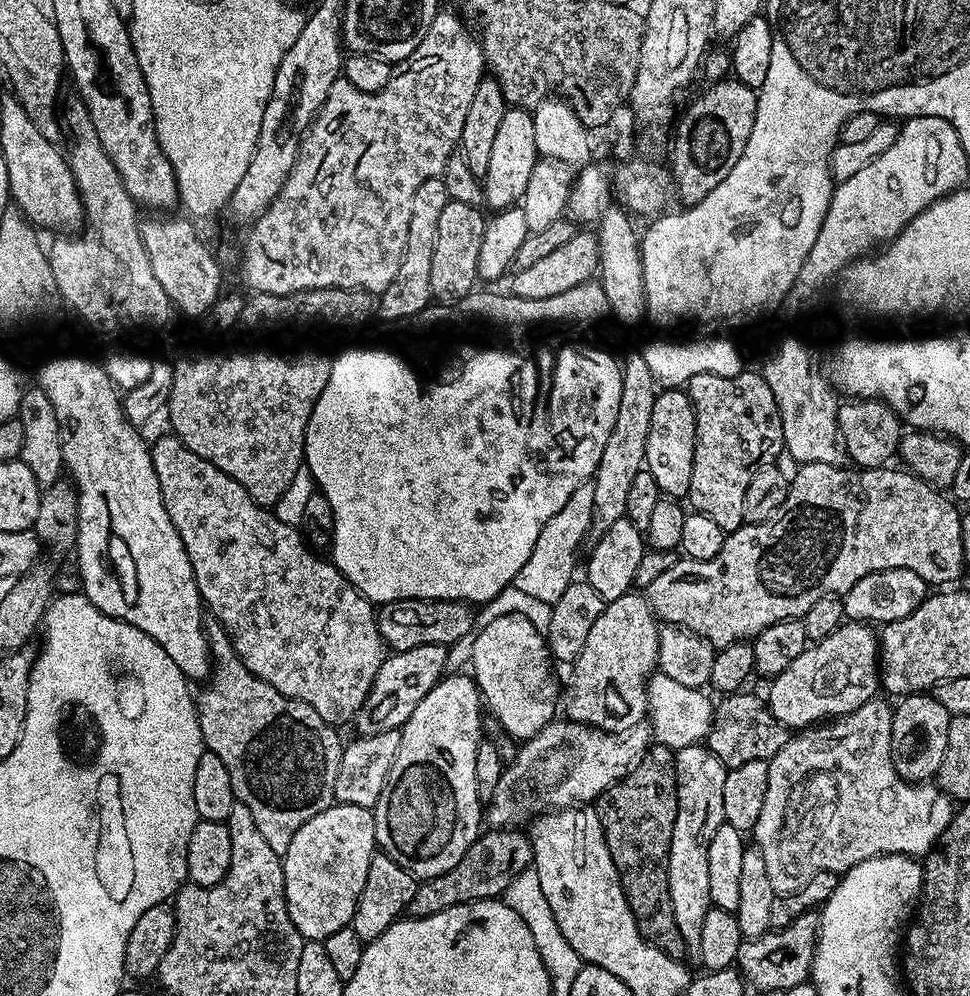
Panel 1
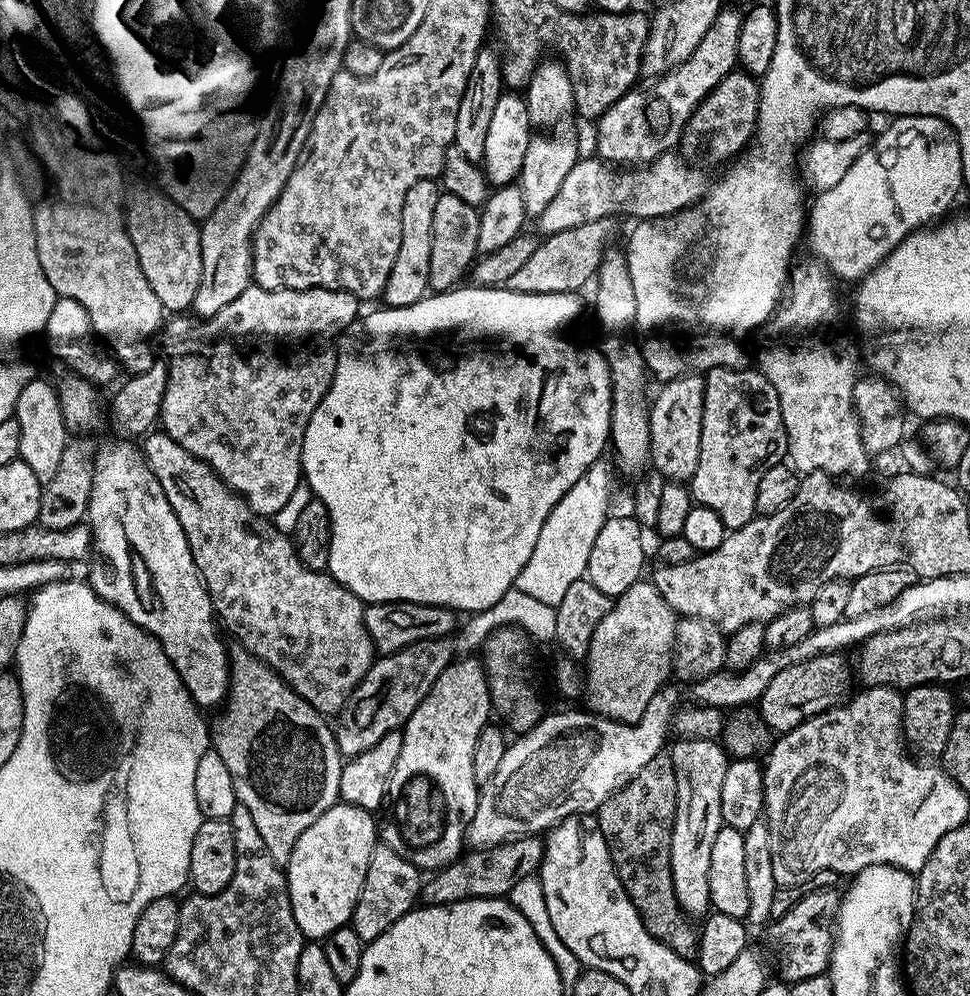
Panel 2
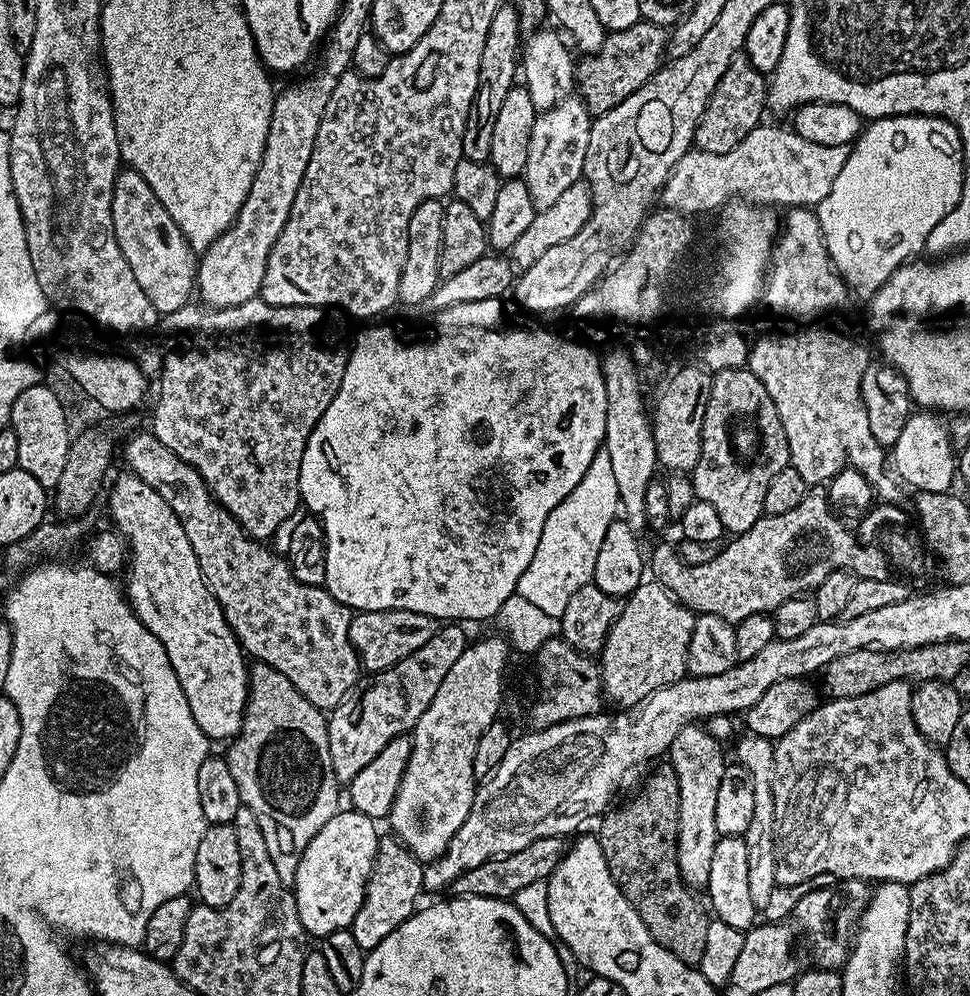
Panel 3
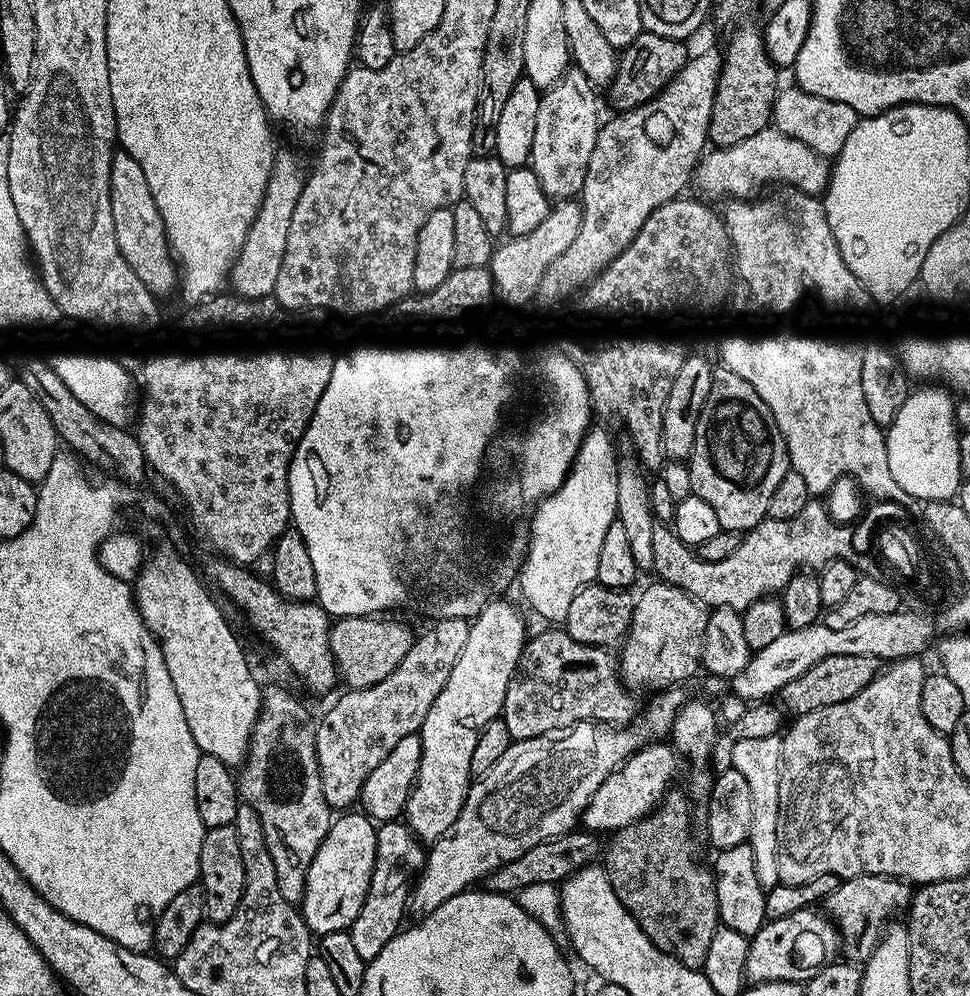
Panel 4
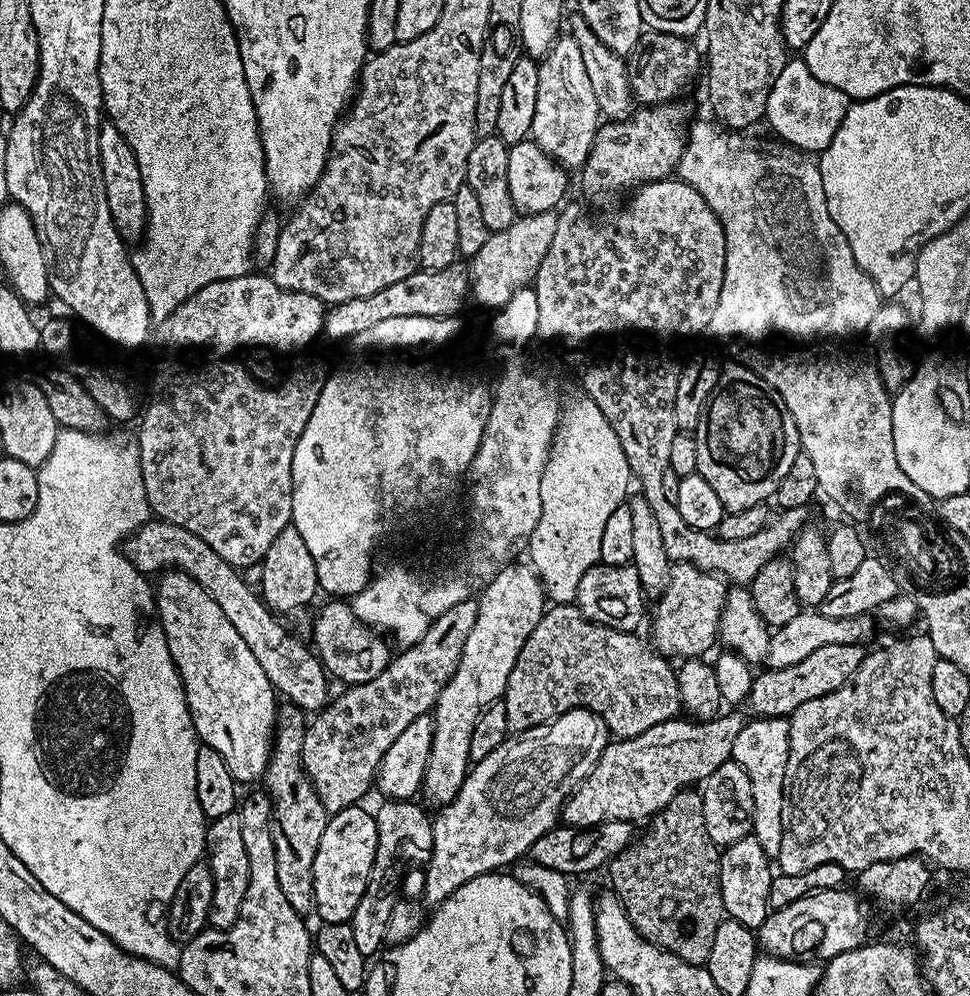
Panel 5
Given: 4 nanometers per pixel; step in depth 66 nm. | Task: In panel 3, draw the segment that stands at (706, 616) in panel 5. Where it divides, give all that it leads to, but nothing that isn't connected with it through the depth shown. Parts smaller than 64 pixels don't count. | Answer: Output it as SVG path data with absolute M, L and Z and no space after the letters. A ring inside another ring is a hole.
M642 582L623 601L618 618L608 632L604 648L598 654L600 678L604 681L603 695L620 704L616 706L627 710L641 704L650 694L654 694L654 690L684 679L688 672L688 647L695 625L696 616L692 609L684 607L668 589L655 582Z

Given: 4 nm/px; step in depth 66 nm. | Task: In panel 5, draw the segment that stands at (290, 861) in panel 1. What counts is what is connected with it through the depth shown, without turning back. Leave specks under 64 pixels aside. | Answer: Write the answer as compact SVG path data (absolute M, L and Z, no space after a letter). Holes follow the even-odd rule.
M364 806L343 808L340 812L331 813L326 830L322 834L322 842L318 842L318 854L314 854L314 898L316 899L314 912L315 915L321 916L319 919L323 923L347 924L351 921L372 873L377 842L375 815L371 811L367 812Z

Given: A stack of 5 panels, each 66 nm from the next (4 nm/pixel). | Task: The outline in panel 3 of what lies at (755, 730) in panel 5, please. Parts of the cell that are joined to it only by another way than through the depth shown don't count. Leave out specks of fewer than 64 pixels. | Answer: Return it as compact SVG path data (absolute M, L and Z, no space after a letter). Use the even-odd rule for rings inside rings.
M744 734L740 741L737 739L735 759L750 774L752 785L754 786L754 815L750 817L750 826L746 826L743 840L746 842L746 859L750 862L747 873L750 881L750 895L754 897L754 906L758 910L762 910L766 906L766 902L770 902L770 898L776 889L776 839L774 838L774 794L772 793L772 771L774 770L774 744L765 736L753 736Z

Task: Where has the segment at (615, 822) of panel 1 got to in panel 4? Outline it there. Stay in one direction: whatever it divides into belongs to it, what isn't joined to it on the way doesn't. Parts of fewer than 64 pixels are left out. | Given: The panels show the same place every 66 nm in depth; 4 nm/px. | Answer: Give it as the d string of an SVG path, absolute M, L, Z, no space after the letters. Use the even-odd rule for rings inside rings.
M683 787L668 789L663 800L648 815L625 828L611 833L612 841L607 841L602 856L602 867L608 873L610 886L622 902L622 906L638 922L638 926L667 956L673 956L687 968L703 969L710 942L717 928L721 927L716 893L716 877L713 869L700 861L696 848L692 845L693 801Z

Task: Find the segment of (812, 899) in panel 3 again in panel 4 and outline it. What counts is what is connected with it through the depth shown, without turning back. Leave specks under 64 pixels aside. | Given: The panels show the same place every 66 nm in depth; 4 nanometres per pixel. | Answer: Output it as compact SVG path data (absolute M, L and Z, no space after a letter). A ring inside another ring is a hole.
M866 874L849 880L841 879L840 885L824 897L822 904L839 931L843 947L848 947L852 956L867 958L884 935L886 925L895 917L892 915L900 911L903 913L909 907L913 895L913 889L897 877Z

